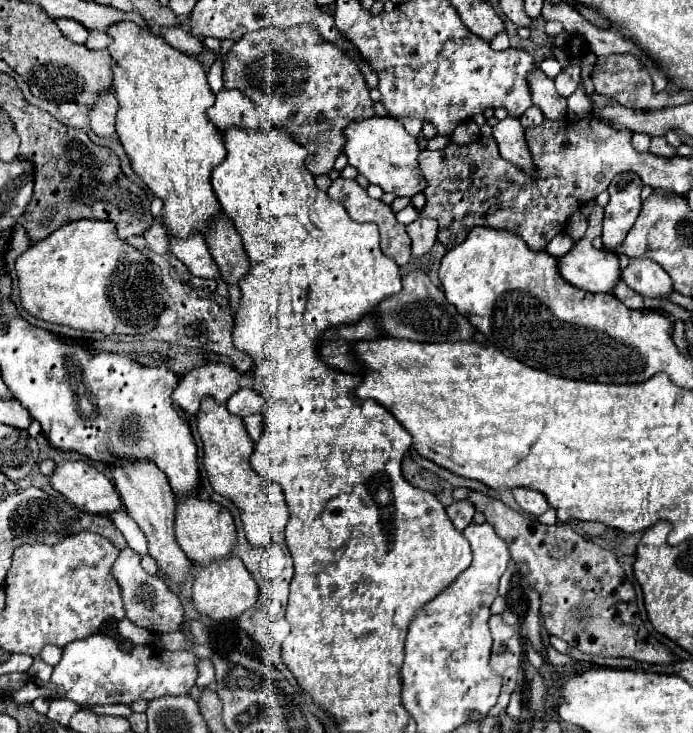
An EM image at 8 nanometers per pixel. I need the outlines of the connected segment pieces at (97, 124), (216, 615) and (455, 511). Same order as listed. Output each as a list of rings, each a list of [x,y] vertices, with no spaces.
[[[106,92],[98,96],[96,106],[90,110],[90,124],[96,136],[100,138],[118,138],[116,136],[116,112],[118,112],[118,100],[112,92]]]
[[[228,556],[222,562],[198,568],[196,580],[192,586],[192,604],[198,610],[198,614],[208,616],[212,620],[234,620],[250,606],[254,606],[256,600],[258,600],[256,580],[250,576],[250,572],[246,570],[240,558]]]
[[[460,500],[460,502],[452,502],[450,506],[446,506],[446,512],[448,512],[452,524],[458,530],[464,530],[472,522],[472,516],[474,516],[476,508],[468,500]]]

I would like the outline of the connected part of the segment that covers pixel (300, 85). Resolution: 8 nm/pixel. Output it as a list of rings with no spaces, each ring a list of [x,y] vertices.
[[[298,24],[292,28],[260,28],[258,32],[248,32],[240,40],[234,42],[228,62],[228,54],[224,56],[224,86],[232,90],[240,90],[244,96],[252,100],[252,104],[264,108],[280,132],[292,136],[300,146],[308,150],[306,168],[318,176],[328,174],[334,168],[334,160],[344,148],[346,136],[344,128],[354,120],[372,118],[374,100],[370,98],[370,88],[362,76],[360,66],[346,52],[326,42],[312,24]]]

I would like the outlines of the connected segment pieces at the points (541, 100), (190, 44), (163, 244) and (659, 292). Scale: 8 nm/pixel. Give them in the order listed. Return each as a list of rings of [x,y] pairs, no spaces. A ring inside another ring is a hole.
[[[536,70],[530,74],[530,88],[534,106],[538,106],[548,120],[566,120],[566,98],[556,92],[554,80],[546,78],[542,70]]]
[[[180,26],[160,28],[160,34],[162,34],[162,38],[166,38],[166,42],[168,42],[172,48],[176,48],[176,50],[180,50],[180,52],[184,52],[184,54],[196,56],[196,54],[200,54],[200,52],[204,50],[202,42],[200,42],[196,36],[184,32]]]
[[[156,218],[152,222],[152,226],[142,234],[142,238],[144,238],[144,252],[150,252],[150,250],[158,252],[158,254],[168,252],[170,242],[168,242],[168,234],[166,234],[160,218]]]
[[[630,260],[622,280],[646,298],[668,298],[674,292],[672,278],[654,260]]]

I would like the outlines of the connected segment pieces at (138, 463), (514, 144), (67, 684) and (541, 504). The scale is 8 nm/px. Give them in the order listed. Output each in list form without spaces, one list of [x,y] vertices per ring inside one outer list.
[[[134,460],[124,466],[110,466],[110,472],[116,480],[116,490],[122,494],[122,504],[128,516],[140,526],[148,540],[148,554],[156,560],[158,568],[176,584],[186,580],[186,576],[194,570],[188,556],[180,548],[174,536],[174,510],[176,510],[176,496],[170,490],[166,474],[158,470],[148,460]]]
[[[508,116],[508,118],[500,120],[492,128],[492,136],[498,142],[502,158],[506,158],[512,164],[516,164],[518,168],[522,168],[528,176],[536,176],[534,166],[532,166],[532,156],[530,156],[530,152],[526,148],[524,128],[522,128],[522,124],[520,124],[518,118]]]
[[[92,634],[84,640],[76,640],[63,648],[60,662],[53,668],[50,682],[30,679],[18,692],[8,694],[20,704],[34,702],[36,698],[68,698],[76,704],[130,704],[140,698],[154,700],[168,694],[188,694],[196,684],[196,662],[192,652],[168,652],[156,646],[136,646],[132,654],[126,654],[118,644],[104,634]]]
[[[514,488],[512,494],[514,494],[516,502],[520,504],[520,508],[524,512],[528,512],[528,514],[540,516],[540,514],[544,514],[548,510],[546,498],[540,492],[536,492],[536,490],[530,490],[530,488]]]

